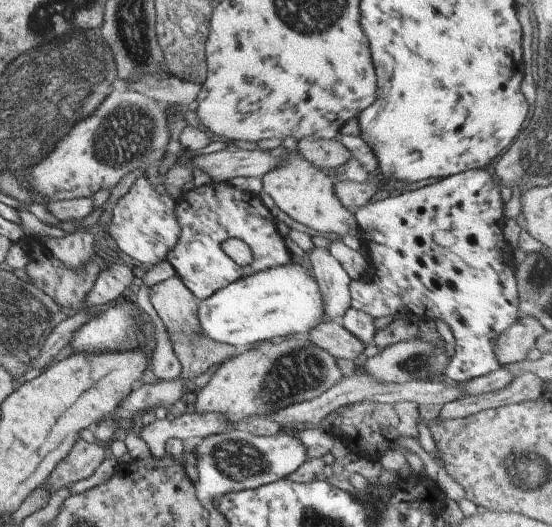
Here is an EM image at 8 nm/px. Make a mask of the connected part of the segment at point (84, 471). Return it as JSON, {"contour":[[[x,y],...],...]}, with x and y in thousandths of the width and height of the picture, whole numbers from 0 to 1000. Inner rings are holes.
{"contour":[[[145,831],[134,852],[127,856],[127,863],[120,863],[85,905],[80,922],[89,932],[89,943],[107,926],[130,924],[141,913],[163,905],[188,871],[192,860],[187,843],[159,841]]]}

